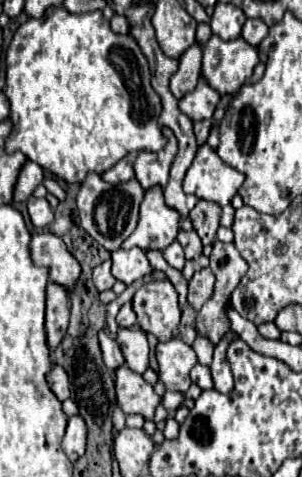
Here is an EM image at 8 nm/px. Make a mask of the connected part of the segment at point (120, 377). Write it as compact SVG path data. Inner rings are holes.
M125 364L115 370L115 390L119 408L125 414L139 414L145 420L151 420L159 404L159 396L153 386L143 380L141 374L133 374Z

